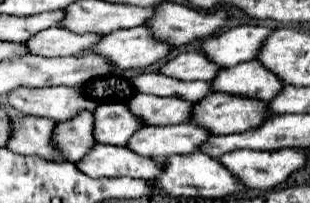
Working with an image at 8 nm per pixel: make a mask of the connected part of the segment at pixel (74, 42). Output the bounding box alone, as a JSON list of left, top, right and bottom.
[24,27,100,57]

